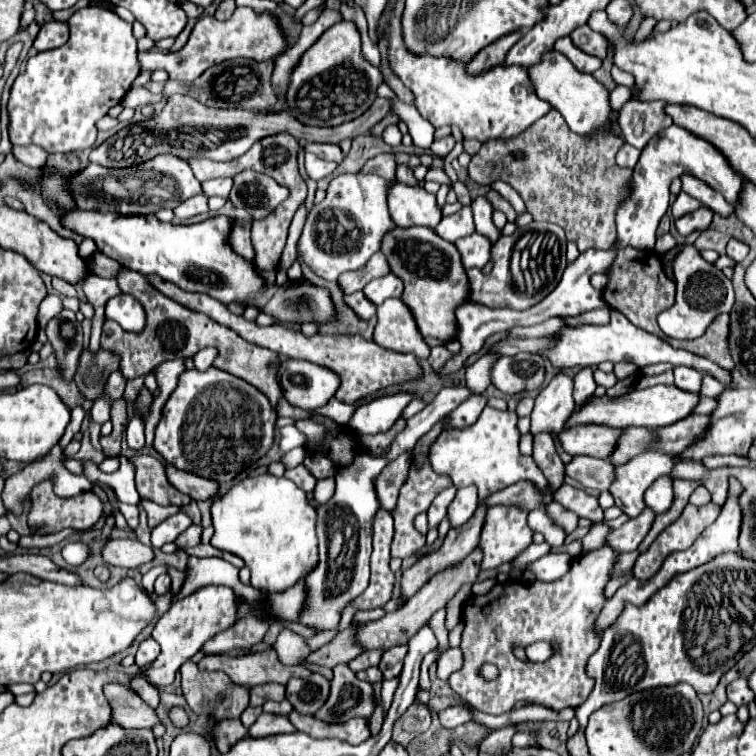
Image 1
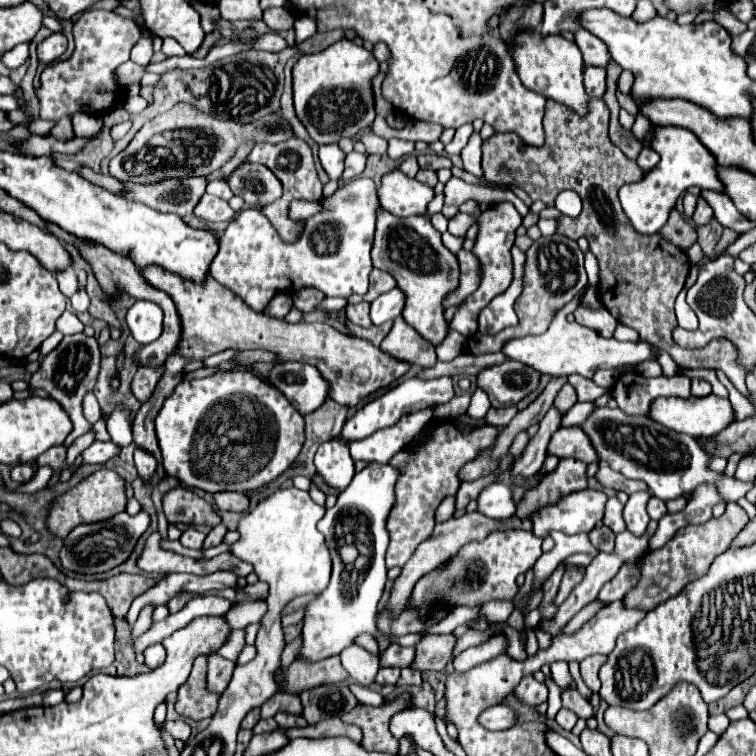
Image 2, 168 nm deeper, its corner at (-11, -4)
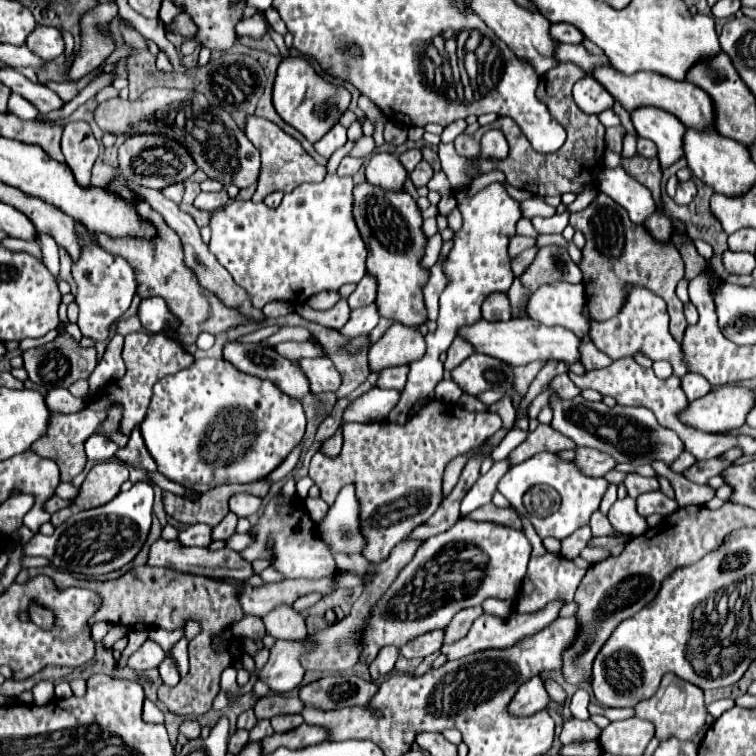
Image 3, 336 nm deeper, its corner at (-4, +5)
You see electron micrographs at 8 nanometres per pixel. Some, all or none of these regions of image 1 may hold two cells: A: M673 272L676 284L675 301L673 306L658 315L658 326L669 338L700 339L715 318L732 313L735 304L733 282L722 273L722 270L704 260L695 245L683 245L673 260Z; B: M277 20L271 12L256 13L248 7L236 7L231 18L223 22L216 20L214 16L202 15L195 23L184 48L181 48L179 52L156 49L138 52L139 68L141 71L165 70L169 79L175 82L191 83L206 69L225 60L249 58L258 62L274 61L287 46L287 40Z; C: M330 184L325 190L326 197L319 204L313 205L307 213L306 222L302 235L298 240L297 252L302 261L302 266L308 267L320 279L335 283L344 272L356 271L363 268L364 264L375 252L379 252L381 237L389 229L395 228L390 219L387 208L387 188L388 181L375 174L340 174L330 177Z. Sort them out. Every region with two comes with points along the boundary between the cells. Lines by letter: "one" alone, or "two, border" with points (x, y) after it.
A: one
B: one
C: one

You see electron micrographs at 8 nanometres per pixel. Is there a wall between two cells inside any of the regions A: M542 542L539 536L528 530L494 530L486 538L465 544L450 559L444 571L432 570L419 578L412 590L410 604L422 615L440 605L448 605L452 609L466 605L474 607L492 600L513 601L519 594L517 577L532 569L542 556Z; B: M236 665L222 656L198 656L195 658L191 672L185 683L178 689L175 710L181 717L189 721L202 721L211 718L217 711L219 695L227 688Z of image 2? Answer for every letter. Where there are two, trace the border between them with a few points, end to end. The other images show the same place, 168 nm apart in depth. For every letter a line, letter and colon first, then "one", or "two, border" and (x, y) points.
A: one
B: two, border (207, 657), (205, 687), (218, 695)

